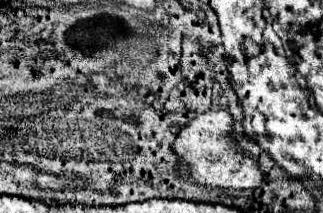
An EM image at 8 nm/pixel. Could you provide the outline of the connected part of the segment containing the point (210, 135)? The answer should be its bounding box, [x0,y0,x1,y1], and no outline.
[171,110,261,190]

